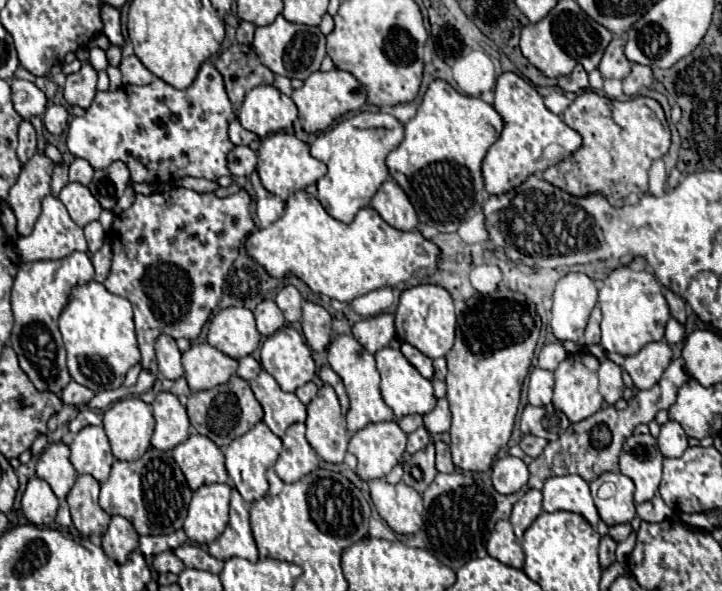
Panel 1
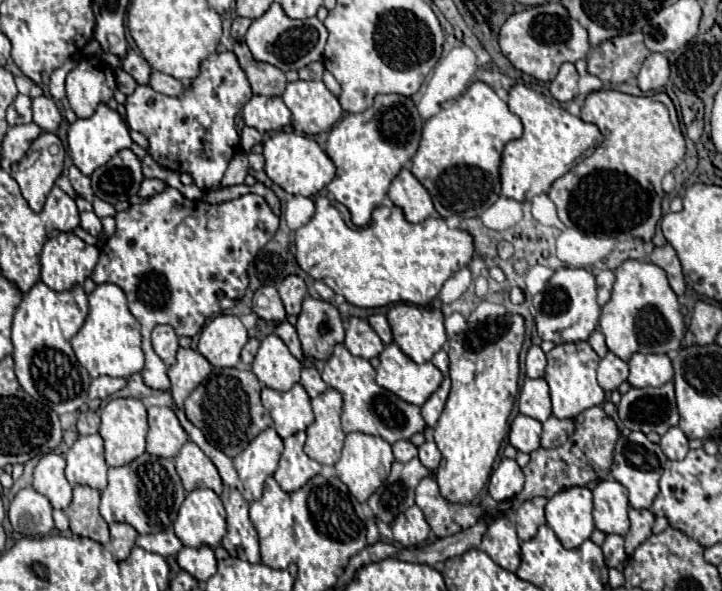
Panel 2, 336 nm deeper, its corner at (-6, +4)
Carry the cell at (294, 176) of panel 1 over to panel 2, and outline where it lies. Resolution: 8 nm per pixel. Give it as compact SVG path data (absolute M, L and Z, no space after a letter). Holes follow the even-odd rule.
M277 132L263 142L263 156L265 156L265 172L267 176L281 186L289 194L299 196L317 196L335 176L335 164L325 154L325 150L312 138L294 132Z

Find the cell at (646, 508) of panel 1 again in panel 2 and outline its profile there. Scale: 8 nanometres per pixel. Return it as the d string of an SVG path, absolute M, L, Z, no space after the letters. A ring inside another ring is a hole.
M631 508L629 510L629 522L631 522L631 528L629 528L627 536L625 536L625 552L627 552L627 556L631 556L633 550L651 536L655 516L649 510Z

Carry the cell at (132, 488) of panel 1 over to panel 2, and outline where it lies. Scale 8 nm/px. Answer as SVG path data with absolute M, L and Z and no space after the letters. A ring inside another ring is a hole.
M145 452L121 468L109 468L107 476L109 484L101 492L101 516L108 524L125 522L131 524L139 534L173 528L177 508L181 506L181 500L185 500L185 490L177 476L173 460Z

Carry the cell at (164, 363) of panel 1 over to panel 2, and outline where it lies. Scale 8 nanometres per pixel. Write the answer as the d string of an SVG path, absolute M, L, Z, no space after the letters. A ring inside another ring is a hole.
M159 324L153 328L151 332L151 342L153 342L153 350L157 352L157 356L167 364L171 366L175 362L175 354L177 354L177 334L171 326L165 326L165 324Z

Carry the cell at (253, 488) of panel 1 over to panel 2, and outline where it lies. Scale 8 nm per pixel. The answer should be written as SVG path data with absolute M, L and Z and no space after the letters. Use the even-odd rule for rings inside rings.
M267 428L241 454L233 458L233 466L239 474L239 480L243 482L243 496L247 502L261 498L265 478L273 476L281 452L283 440L275 432L275 428Z

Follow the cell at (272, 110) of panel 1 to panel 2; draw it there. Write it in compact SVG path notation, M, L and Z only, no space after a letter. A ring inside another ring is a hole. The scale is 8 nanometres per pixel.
M253 96L243 106L243 120L247 126L257 128L259 132L269 132L289 126L291 112L279 96Z

